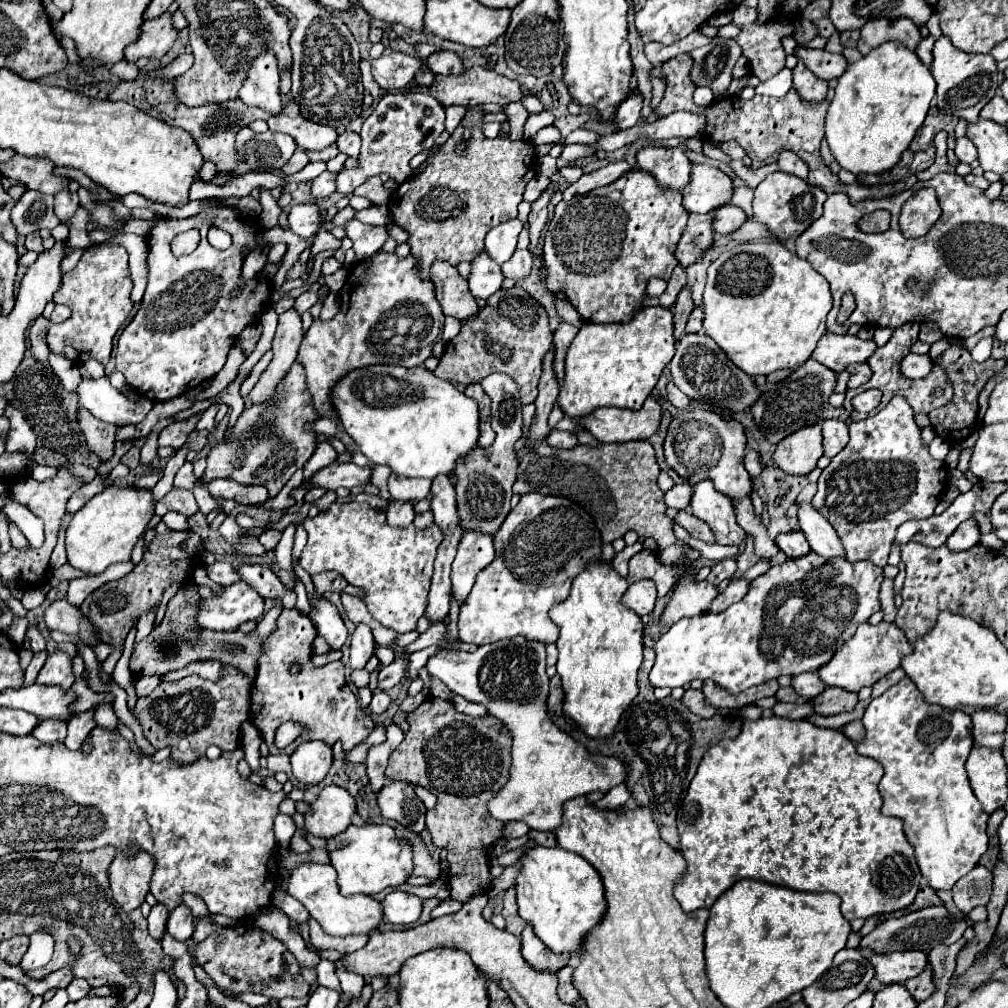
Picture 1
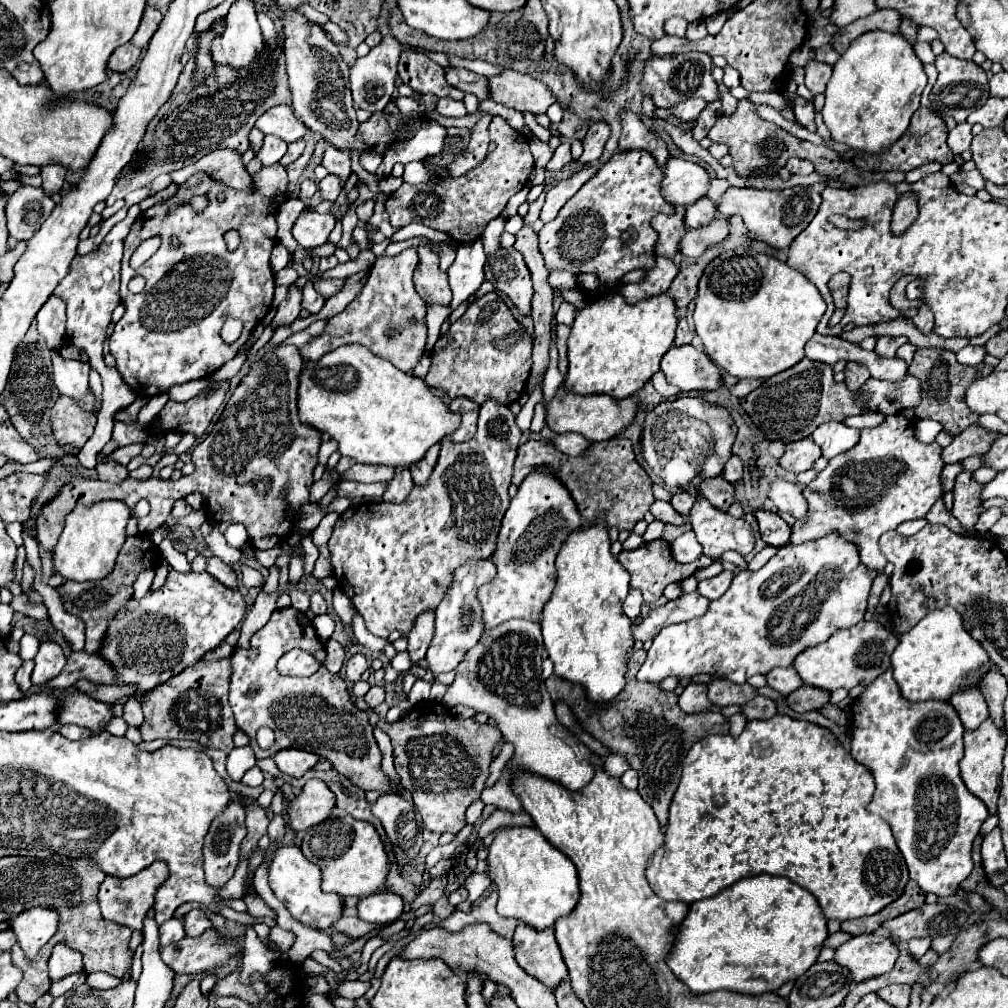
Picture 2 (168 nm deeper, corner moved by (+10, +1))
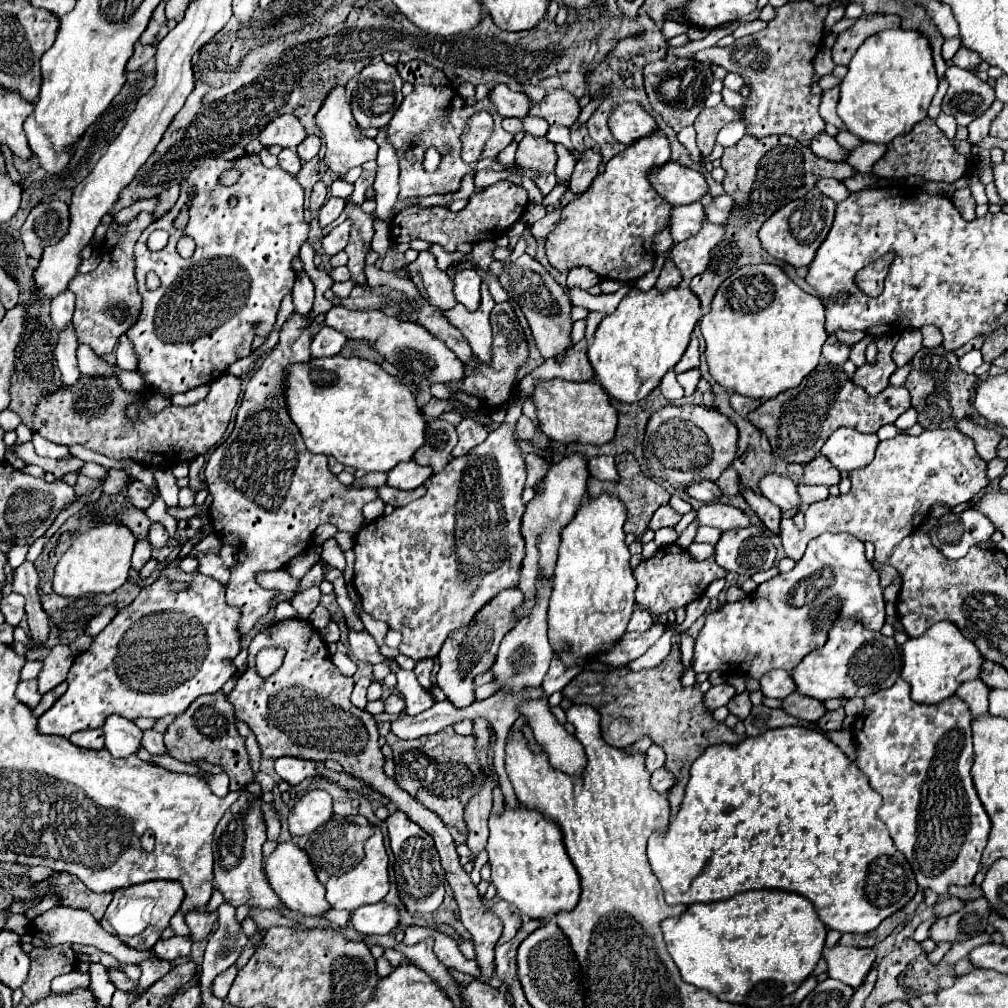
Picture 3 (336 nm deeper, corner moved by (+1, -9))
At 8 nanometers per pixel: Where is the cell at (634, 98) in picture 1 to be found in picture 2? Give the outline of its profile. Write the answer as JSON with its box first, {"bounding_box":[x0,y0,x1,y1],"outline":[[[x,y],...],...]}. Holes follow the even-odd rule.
{"bounding_box":[577,122,609,164],"outline":[[[593,122],[591,128],[589,128],[589,132],[583,138],[583,148],[585,150],[583,150],[583,154],[579,156],[577,162],[591,164],[591,162],[599,160],[607,138],[609,138],[609,126],[605,122]]]}

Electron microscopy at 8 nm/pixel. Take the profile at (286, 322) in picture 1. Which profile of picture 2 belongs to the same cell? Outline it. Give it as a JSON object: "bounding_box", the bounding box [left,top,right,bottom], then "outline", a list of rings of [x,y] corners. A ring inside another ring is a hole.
{"bounding_box":[273,284,303,326],"outline":[[[291,284],[287,298],[277,306],[277,314],[275,314],[273,324],[275,326],[291,324],[299,316],[299,312],[301,312],[301,298],[303,298],[303,294],[297,288],[297,284]]]}

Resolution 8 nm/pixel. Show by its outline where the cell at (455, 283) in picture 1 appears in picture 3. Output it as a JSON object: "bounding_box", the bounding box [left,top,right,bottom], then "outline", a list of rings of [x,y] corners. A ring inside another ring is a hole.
{"bounding_box":[406,252,456,310],"outline":[[[420,252],[420,256],[406,266],[410,278],[421,296],[432,306],[440,310],[450,310],[456,306],[456,298],[452,292],[452,280],[444,270],[436,266],[436,258],[430,252]]]}

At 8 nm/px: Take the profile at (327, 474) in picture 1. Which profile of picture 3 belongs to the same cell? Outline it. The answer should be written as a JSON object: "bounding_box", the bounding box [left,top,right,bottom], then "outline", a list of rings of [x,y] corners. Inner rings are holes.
{"bounding_box":[388,460,430,490],"outline":[[[414,460],[410,464],[396,464],[394,470],[388,472],[388,486],[398,488],[398,490],[414,490],[418,486],[422,486],[426,482],[426,478],[430,476],[430,468],[422,468],[418,464],[414,464]]]}

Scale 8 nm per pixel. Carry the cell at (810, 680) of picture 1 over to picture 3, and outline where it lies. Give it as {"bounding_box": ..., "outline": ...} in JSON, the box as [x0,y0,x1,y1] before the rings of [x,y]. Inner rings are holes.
{"bounding_box":[760,670,796,700],"outline":[[[774,670],[774,672],[768,672],[766,676],[762,676],[760,690],[768,698],[780,698],[782,700],[782,698],[790,696],[796,690],[796,684],[794,684],[794,680],[788,672]]]}

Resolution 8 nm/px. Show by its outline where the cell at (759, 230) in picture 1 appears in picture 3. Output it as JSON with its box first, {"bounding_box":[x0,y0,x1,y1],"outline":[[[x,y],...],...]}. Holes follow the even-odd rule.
{"bounding_box":[672,222,724,286],"outline":[[[706,222],[702,226],[702,232],[698,232],[698,236],[692,236],[674,246],[672,262],[682,272],[682,278],[684,278],[682,284],[688,286],[688,282],[696,274],[700,274],[708,268],[710,252],[714,246],[718,246],[722,242],[722,238],[724,238],[724,226]]]}

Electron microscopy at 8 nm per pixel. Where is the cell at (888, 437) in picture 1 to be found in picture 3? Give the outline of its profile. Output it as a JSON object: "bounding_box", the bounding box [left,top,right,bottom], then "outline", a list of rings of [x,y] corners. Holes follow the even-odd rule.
{"bounding_box":[780,430,988,564],"outline":[[[924,430],[920,436],[898,434],[882,440],[874,460],[866,468],[850,472],[850,482],[852,488],[848,494],[830,494],[826,500],[806,508],[804,530],[796,530],[787,519],[781,518],[780,538],[786,556],[800,560],[812,538],[824,532],[848,532],[862,542],[872,542],[876,546],[876,560],[884,564],[894,544],[918,530],[932,506],[946,504],[954,508],[988,486],[986,462],[976,454],[974,440],[960,430]]]}

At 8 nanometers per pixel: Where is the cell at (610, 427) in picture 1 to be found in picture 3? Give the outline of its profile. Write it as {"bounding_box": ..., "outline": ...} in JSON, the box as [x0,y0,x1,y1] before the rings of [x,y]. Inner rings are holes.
{"bounding_box":[532,380,618,444],"outline":[[[550,380],[536,386],[532,394],[538,410],[538,420],[542,432],[560,444],[580,442],[580,444],[606,444],[614,438],[618,426],[618,412],[610,406],[610,398],[598,382],[566,382]]]}

